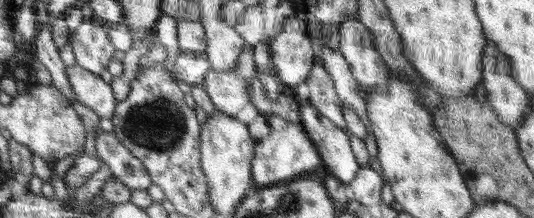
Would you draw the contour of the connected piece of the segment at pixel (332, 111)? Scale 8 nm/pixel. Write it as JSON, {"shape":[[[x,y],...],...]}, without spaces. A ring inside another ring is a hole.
{"shape":[[[316,59],[305,82],[310,89],[309,104],[326,119],[332,120],[339,128],[347,132],[343,105],[337,96],[332,78],[323,64],[316,62]]]}

